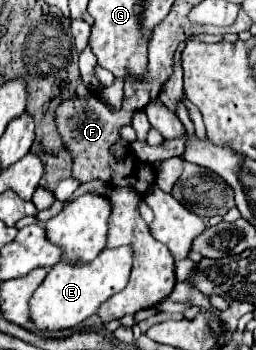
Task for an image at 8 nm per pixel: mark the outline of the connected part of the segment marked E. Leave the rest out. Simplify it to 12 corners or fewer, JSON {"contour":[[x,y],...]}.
{"contour":[[132,248],[82,266],[58,262],[32,294],[38,332],[90,318],[124,290]]}

